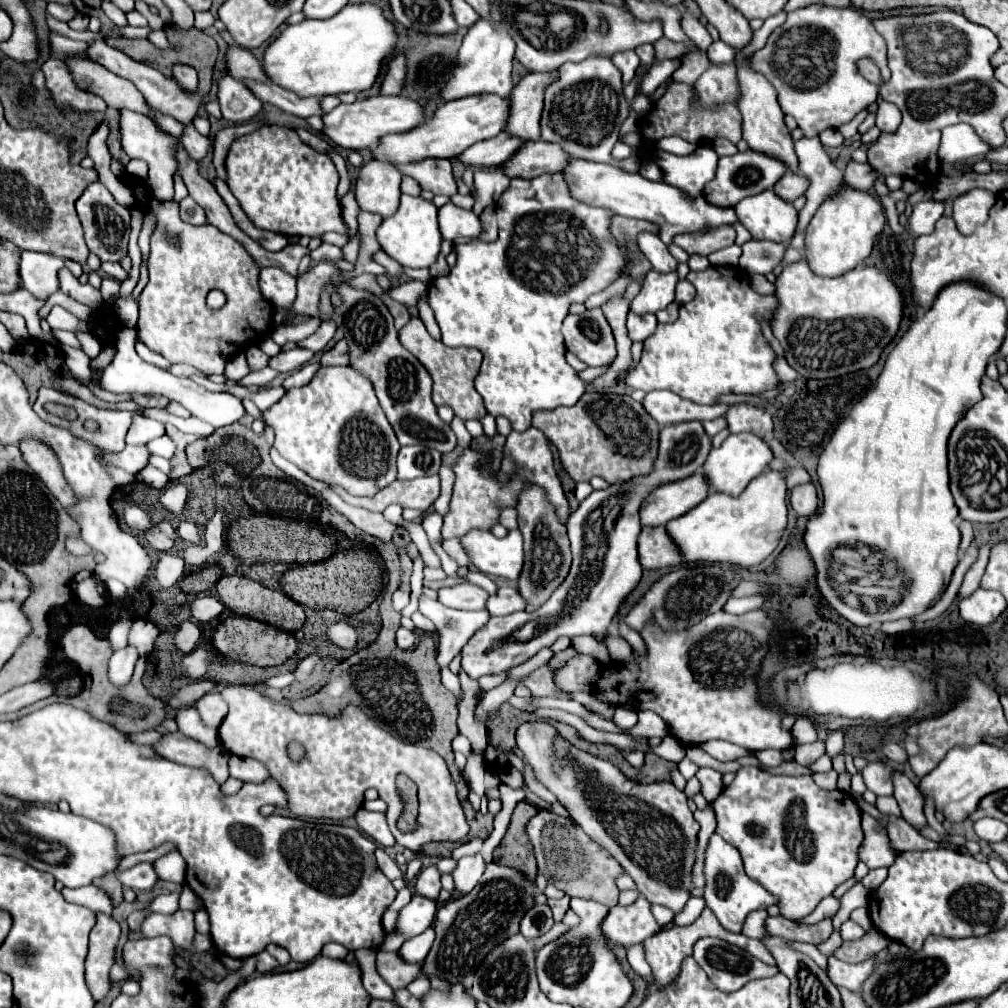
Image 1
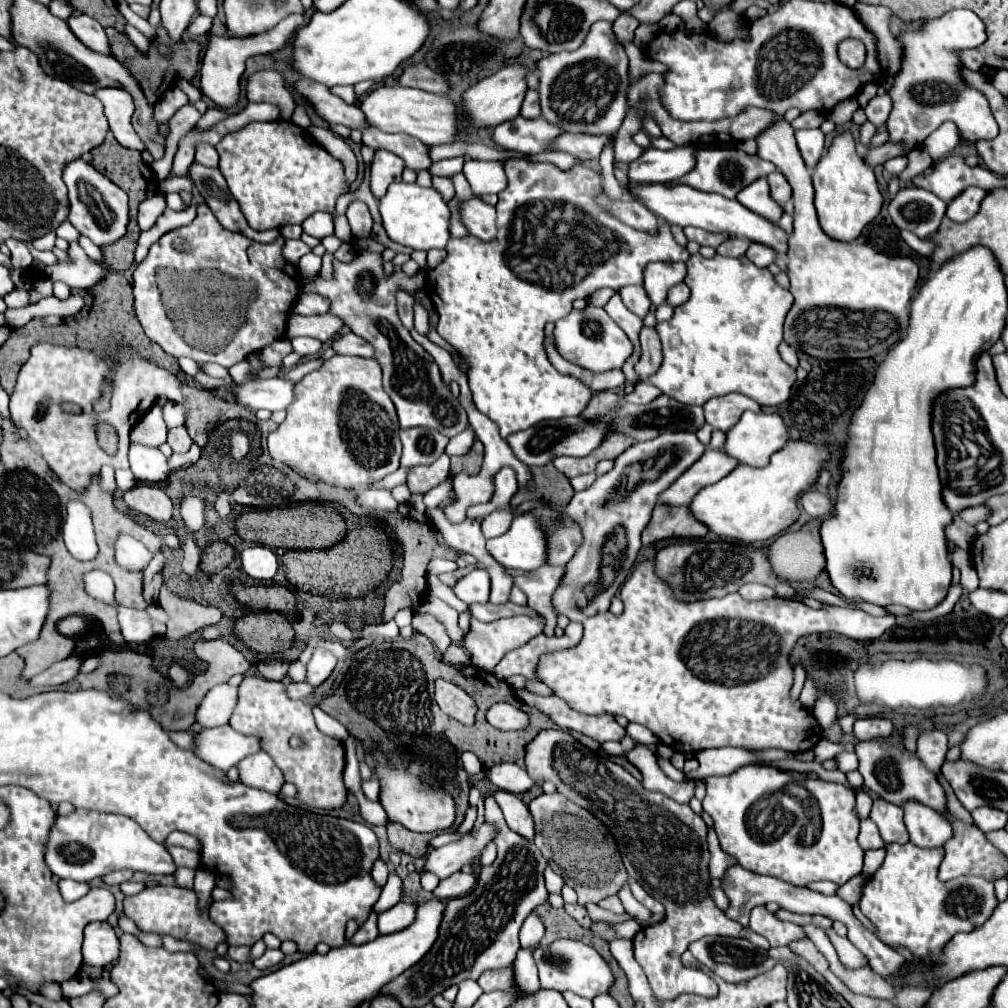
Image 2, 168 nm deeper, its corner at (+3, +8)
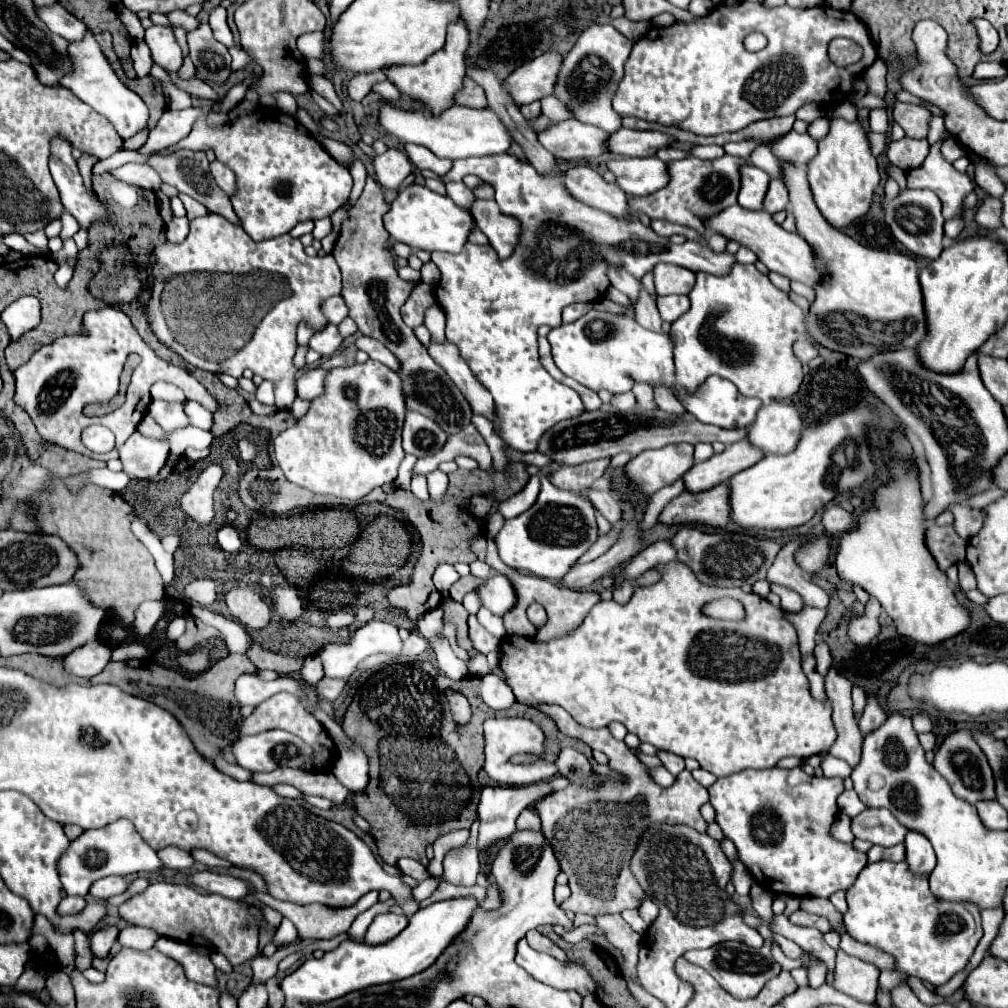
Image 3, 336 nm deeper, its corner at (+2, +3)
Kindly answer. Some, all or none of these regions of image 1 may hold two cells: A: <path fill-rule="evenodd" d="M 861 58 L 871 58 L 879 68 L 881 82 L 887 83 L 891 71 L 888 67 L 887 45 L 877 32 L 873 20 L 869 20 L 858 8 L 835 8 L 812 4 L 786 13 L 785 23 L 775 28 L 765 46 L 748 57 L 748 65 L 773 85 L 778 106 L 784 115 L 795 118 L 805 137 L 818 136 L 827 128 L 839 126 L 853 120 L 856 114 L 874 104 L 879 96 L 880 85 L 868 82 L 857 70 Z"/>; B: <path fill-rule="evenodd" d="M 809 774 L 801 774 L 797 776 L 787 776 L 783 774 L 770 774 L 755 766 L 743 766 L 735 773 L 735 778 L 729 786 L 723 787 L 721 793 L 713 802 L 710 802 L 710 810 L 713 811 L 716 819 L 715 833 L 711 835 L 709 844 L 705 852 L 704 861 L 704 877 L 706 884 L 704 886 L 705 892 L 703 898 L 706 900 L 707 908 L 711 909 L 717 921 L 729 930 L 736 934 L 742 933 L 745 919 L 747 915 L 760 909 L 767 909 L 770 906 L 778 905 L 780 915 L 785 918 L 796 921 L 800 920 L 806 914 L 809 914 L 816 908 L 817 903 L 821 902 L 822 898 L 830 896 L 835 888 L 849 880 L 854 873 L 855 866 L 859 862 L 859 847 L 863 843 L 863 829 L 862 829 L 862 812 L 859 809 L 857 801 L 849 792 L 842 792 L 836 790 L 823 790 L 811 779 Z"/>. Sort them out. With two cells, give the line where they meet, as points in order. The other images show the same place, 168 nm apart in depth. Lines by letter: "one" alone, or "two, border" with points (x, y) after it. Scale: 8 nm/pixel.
A: one
B: two, border (715, 833), (736, 849), (741, 858), (744, 871), (763, 885), (777, 899), (778, 904)

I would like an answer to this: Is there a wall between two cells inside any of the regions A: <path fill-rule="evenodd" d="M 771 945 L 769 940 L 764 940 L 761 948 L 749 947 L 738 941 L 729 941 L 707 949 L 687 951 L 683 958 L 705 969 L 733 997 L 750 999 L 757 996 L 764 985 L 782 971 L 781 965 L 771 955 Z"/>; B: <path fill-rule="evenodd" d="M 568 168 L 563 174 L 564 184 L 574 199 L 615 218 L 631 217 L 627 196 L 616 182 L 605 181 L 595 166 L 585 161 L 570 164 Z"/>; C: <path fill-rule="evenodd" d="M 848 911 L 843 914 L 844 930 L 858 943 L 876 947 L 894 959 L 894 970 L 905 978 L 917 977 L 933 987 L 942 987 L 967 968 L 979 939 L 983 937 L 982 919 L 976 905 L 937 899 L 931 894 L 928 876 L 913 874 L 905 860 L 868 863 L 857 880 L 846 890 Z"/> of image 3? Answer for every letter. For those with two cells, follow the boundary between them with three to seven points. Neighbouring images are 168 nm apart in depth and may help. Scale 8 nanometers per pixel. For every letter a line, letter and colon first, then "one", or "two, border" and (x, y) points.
A: one
B: one
C: one

